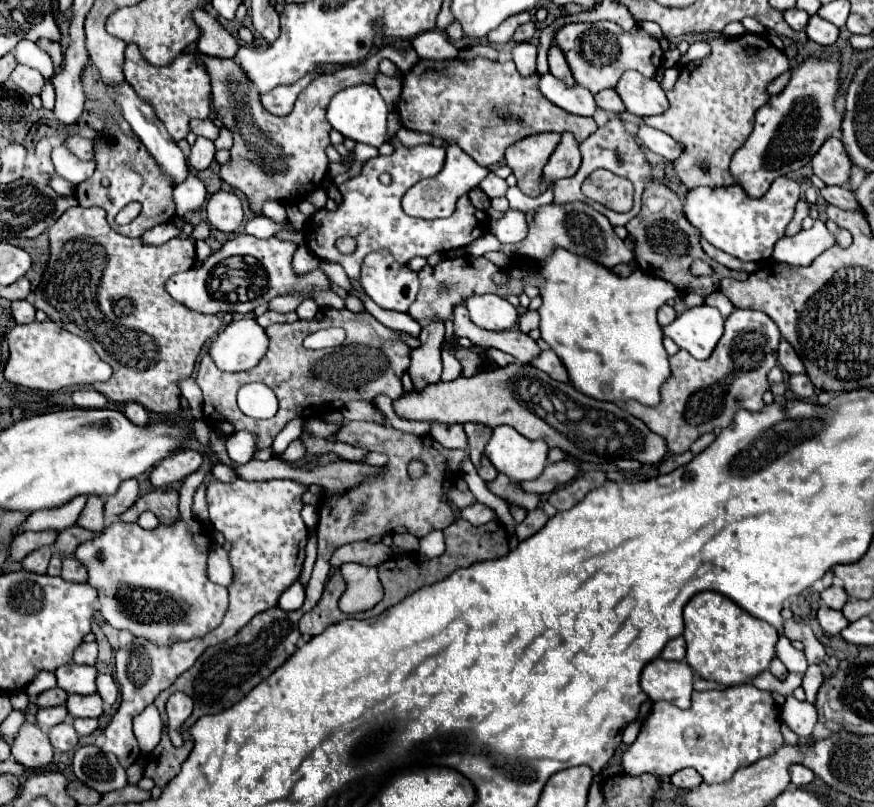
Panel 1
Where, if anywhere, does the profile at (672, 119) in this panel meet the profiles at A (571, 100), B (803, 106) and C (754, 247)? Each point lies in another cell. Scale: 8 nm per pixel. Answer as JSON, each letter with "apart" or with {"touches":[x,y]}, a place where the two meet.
{"A":"apart","B":{"touches":[744,142]},"C":{"touches":[713,187]}}

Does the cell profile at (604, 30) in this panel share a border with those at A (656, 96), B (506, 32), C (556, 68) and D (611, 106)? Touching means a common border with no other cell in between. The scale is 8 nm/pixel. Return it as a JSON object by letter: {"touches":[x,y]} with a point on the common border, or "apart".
{"A":{"touches":[637,72]},"B":"apart","C":{"touches":[566,60]},"D":{"touches":[604,89]}}

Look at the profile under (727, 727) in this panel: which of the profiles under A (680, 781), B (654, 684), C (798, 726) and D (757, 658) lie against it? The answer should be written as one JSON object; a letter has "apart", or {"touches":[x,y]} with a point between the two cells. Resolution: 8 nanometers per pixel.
{"A":{"touches":[689,767]},"B":{"touches":[677,705]},"C":{"touches":[779,715]},"D":{"touches":[737,684]}}

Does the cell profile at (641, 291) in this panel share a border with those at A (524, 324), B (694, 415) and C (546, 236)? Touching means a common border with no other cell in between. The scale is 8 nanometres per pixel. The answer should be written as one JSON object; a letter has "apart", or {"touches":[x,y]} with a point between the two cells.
{"A":{"touches":[539,319]},"B":{"touches":[659,389]},"C":{"touches":[574,253]}}

